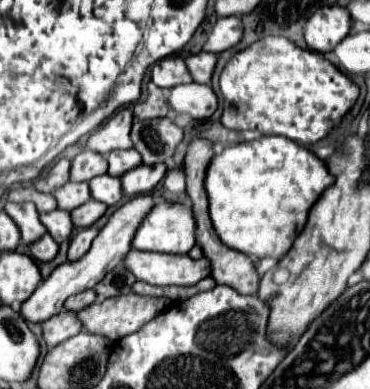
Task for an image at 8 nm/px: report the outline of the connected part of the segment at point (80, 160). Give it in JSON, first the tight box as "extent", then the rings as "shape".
{"extent":[71,149,107,181],"shape":[[[85,149],[71,161],[71,181],[89,181],[107,171],[107,159],[95,151]]]}

